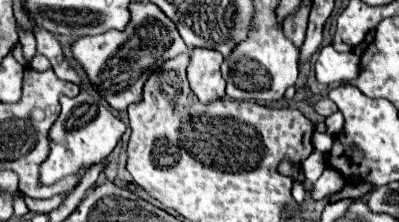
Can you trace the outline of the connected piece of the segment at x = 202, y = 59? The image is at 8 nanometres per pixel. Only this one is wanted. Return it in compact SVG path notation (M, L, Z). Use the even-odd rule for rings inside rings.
M192 49L190 53L188 81L194 95L202 103L224 97L226 81L220 75L222 59L224 57L220 57L220 53L216 53L214 49Z

